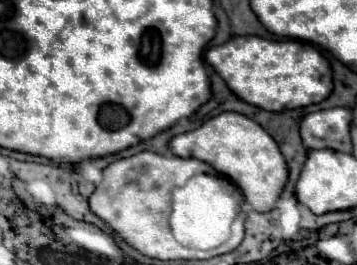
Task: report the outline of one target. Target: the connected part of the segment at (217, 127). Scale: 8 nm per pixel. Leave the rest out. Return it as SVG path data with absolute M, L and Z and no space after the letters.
M221 112L199 128L177 134L169 142L169 150L181 158L197 158L215 168L221 176L229 178L243 194L245 202L257 212L273 210L277 198L287 182L287 164L275 140L251 118L239 112Z

